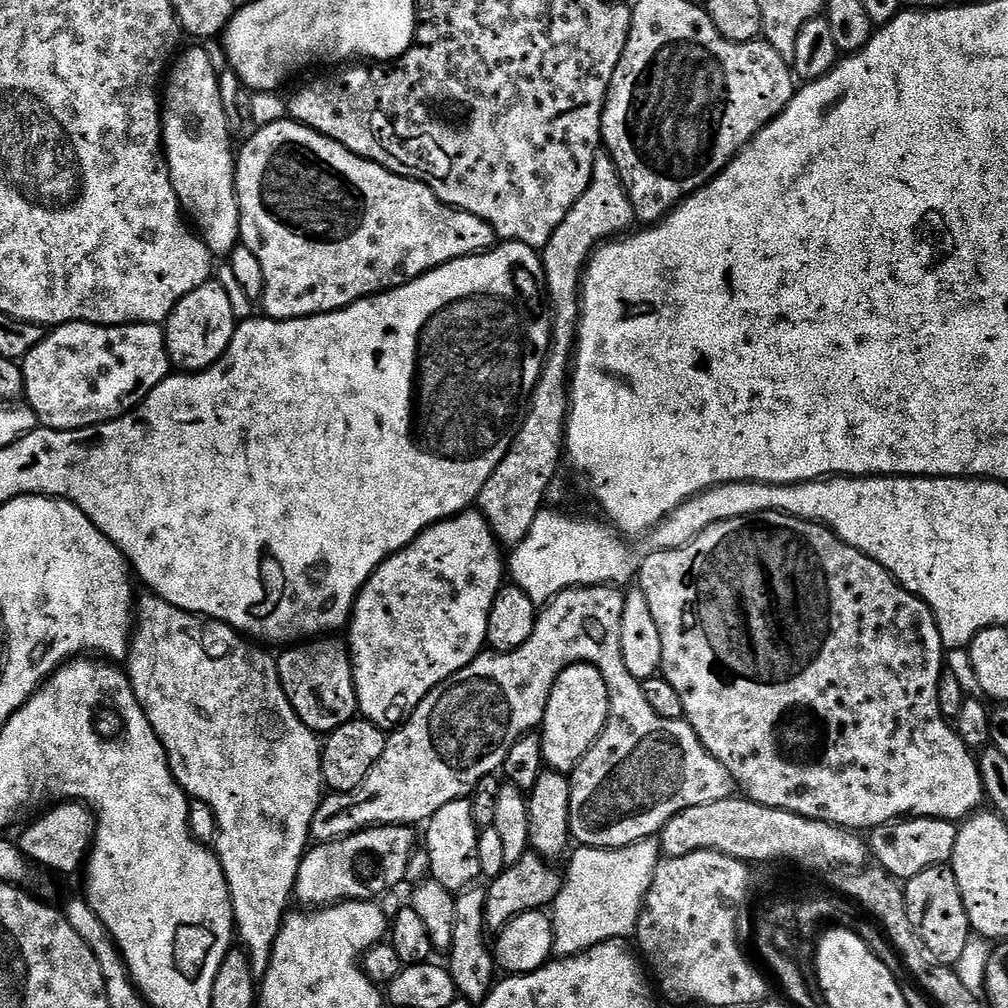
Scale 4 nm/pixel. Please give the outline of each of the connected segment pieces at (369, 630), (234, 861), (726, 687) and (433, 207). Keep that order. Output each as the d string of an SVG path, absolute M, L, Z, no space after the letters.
M465 510L456 516L439 520L437 524L431 524L417 540L411 540L401 552L395 552L372 571L372 577L366 581L360 593L356 595L356 602L352 605L352 619L346 625L346 633L348 632L346 643L348 654L352 658L356 703L359 715L363 719L370 721L371 724L378 724L385 730L395 729L412 715L412 711L422 702L422 698L426 698L426 694L430 694L430 690L434 690L434 686L438 686L458 670L470 666L470 662L474 662L474 658L485 651L492 603L506 580L506 560L503 555L500 557L500 552L502 553L501 545L490 530L484 515L478 510Z
M147 595L142 597L141 600L139 597L134 604L134 631L126 661L126 675L128 681L132 684L132 692L138 698L154 734L162 742L176 785L182 791L188 793L193 801L201 800L216 815L214 851L216 857L220 859L220 865L228 883L228 893L232 899L234 932L238 937L239 947L248 955L253 977L262 978L268 969L268 963L274 950L274 942L280 933L280 924L289 911L288 899L291 901L294 896L300 860L310 844L312 816L316 813L316 807L320 805L322 799L320 788L325 787L322 762L320 761L322 744L317 733L310 731L297 718L294 706L290 706L290 698L286 698L286 694L280 685L276 656L273 653L263 652L263 650L268 650L249 642L241 633L228 624L218 620L209 620L206 616L195 616L193 612L183 612L158 595Z
M763 512L757 516L730 518L726 522L718 522L717 524L710 525L706 530L702 530L702 534L698 534L686 546L675 548L674 550L666 550L665 552L649 551L647 555L648 557L645 560L643 557L638 564L638 581L640 580L638 588L639 591L643 592L646 602L650 606L650 614L654 618L654 626L658 626L658 634L662 637L660 672L664 680L670 682L670 686L674 686L674 690L678 690L678 698L682 700L684 719L688 721L688 725L694 730L694 734L698 734L698 738L702 742L704 749L714 758L718 758L718 762L730 774L733 785L739 791L741 788L744 791L741 793L747 799L753 800L755 804L790 810L794 814L802 814L811 820L821 820L827 824L837 824L838 827L849 830L864 830L860 828L871 830L883 824L909 817L932 817L934 819L960 822L973 815L985 803L986 797L984 787L982 786L977 757L962 742L960 733L944 717L942 710L938 706L938 682L940 681L941 672L945 671L946 668L946 664L944 664L946 649L940 637L940 631L936 625L934 614L917 596L906 591L882 565L874 562L874 558L870 558L866 554L854 550L854 546L842 542L829 528L824 527L823 524L816 524L813 520L794 518L781 512Z
M285 118L274 122L273 124L262 124L255 129L256 133L245 142L239 145L238 151L234 156L234 175L236 178L236 204L240 208L240 239L239 243L245 244L250 250L254 250L254 255L258 257L258 266L262 266L262 278L264 279L264 294L262 297L262 305L264 304L263 315L270 320L297 320L298 318L306 318L307 316L317 316L318 314L326 314L327 312L336 312L339 308L348 308L354 302L365 300L368 296L374 296L378 292L386 292L390 288L397 287L402 284L408 284L411 280L417 280L422 274L426 274L430 270L434 270L438 266L442 266L451 260L461 260L467 256L475 256L477 252L487 252L489 248L497 243L498 237L496 232L482 218L478 218L474 214L464 212L461 208L452 208L449 204L444 204L438 199L429 188L421 182L421 180L411 180L405 176L394 174L390 170L386 170L380 164L374 163L372 160L364 160L358 154L354 154L350 150L346 150L346 146L342 146L338 142L334 142L330 138L326 138L322 134L318 134L314 129L306 127L304 124L298 124L291 118Z

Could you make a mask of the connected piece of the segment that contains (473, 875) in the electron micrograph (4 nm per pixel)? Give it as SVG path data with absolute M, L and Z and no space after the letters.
M468 798L451 800L442 805L426 821L422 832L422 844L429 854L431 879L438 881L446 890L459 894L473 887L481 879L478 866L478 827L472 817L472 801Z

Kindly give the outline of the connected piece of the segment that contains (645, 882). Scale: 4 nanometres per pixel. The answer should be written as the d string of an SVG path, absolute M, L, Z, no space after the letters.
M652 838L625 848L580 846L575 850L568 873L563 873L560 892L550 905L552 950L560 958L574 956L607 940L631 937L636 931L644 895L650 890L656 865L662 859L660 845Z

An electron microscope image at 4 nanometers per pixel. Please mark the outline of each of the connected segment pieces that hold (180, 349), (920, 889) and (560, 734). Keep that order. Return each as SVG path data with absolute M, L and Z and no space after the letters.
M215 282L198 286L186 298L176 303L175 310L168 315L163 325L164 341L168 347L168 362L181 373L201 372L220 359L220 355L230 346L238 321L226 290Z
M951 867L926 868L907 881L903 890L910 922L926 950L938 963L955 966L974 933Z
M569 664L554 682L542 721L542 754L553 772L571 774L576 764L594 746L608 721L608 687L592 664Z

